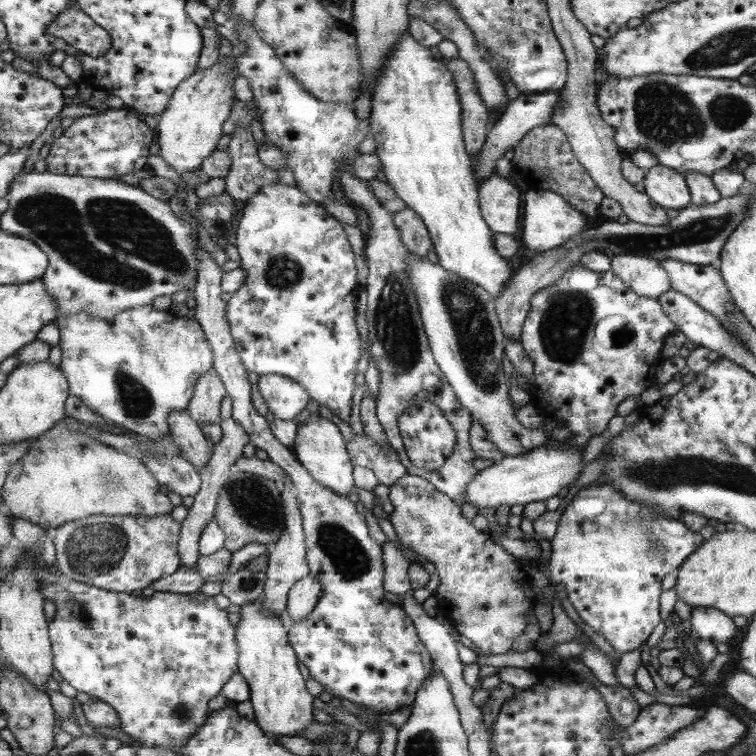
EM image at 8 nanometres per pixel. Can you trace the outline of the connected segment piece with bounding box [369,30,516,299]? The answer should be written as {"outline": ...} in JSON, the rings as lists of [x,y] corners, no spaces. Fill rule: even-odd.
{"outline":[[[405,30],[403,36],[395,44],[393,51],[389,55],[389,59],[386,61],[385,68],[381,72],[381,77],[377,85],[372,88],[369,127],[371,128],[371,136],[376,139],[377,149],[375,153],[382,161],[383,172],[386,175],[388,183],[393,186],[396,194],[407,204],[408,208],[414,210],[414,212],[417,212],[421,216],[426,229],[429,231],[432,245],[435,247],[434,252],[438,255],[438,264],[444,266],[444,269],[448,270],[448,272],[456,273],[458,276],[466,279],[466,281],[472,281],[473,284],[479,285],[480,288],[487,290],[488,294],[491,294],[492,297],[498,299],[500,293],[504,292],[504,289],[508,287],[508,283],[514,279],[516,269],[512,266],[510,260],[500,256],[499,250],[496,249],[494,242],[495,234],[487,222],[482,220],[483,214],[480,214],[481,208],[478,208],[478,196],[476,196],[476,178],[474,178],[474,172],[472,172],[472,158],[468,156],[466,141],[463,139],[463,109],[458,87],[454,82],[454,76],[448,72],[448,69],[442,62],[438,62],[432,56],[432,48],[420,44],[419,41],[414,39],[414,36],[411,35],[409,30]]]}

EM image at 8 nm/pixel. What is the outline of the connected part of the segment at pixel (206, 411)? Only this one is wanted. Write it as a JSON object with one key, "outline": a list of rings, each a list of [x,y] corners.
{"outline":[[[212,368],[211,372],[201,376],[196,383],[191,404],[187,408],[188,414],[202,428],[205,424],[219,424],[221,418],[221,404],[227,390],[219,377],[219,374]]]}

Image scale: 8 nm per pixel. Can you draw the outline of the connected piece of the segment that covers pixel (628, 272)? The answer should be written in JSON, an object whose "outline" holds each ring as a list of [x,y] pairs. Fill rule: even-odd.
{"outline":[[[616,254],[611,259],[611,270],[642,298],[658,299],[666,290],[672,289],[666,270],[652,258]]]}

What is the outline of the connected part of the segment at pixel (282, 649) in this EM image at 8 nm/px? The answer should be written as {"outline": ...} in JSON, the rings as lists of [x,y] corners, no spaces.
{"outline":[[[257,599],[257,602],[247,602],[244,604],[240,611],[242,615],[242,620],[236,625],[238,628],[238,645],[239,645],[239,673],[247,680],[247,683],[251,687],[251,700],[252,708],[254,709],[254,722],[256,725],[260,726],[260,729],[264,730],[264,734],[270,741],[275,741],[278,737],[298,737],[298,733],[304,731],[304,729],[310,727],[312,723],[315,722],[314,714],[314,696],[306,690],[306,684],[304,684],[304,678],[302,678],[302,672],[298,670],[298,660],[296,660],[296,652],[293,648],[293,645],[290,644],[289,635],[288,635],[288,625],[284,625],[282,619],[276,612],[269,612],[266,608],[263,608],[263,601]]]}

